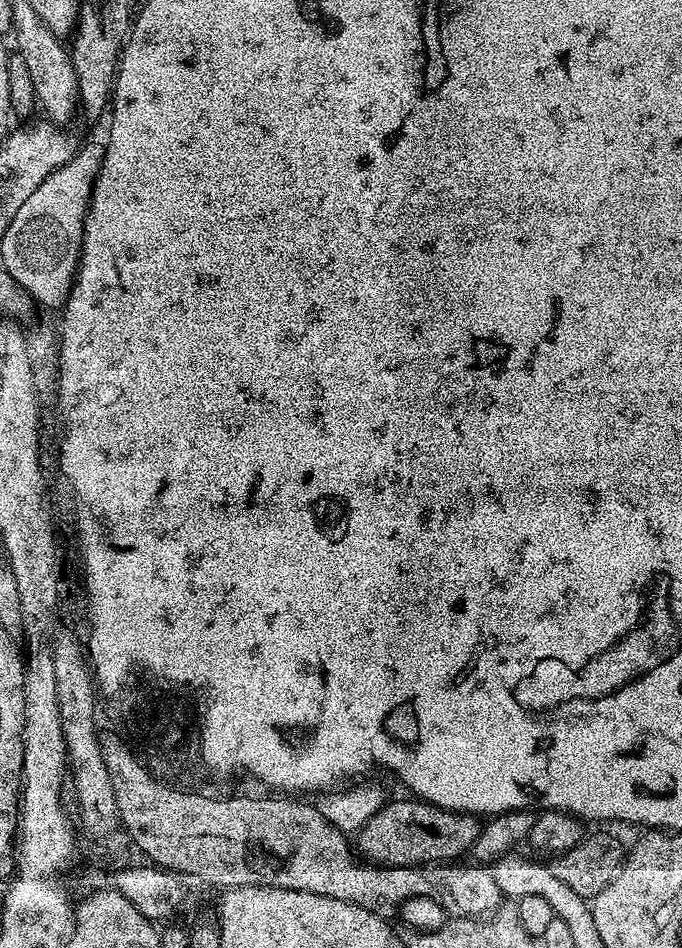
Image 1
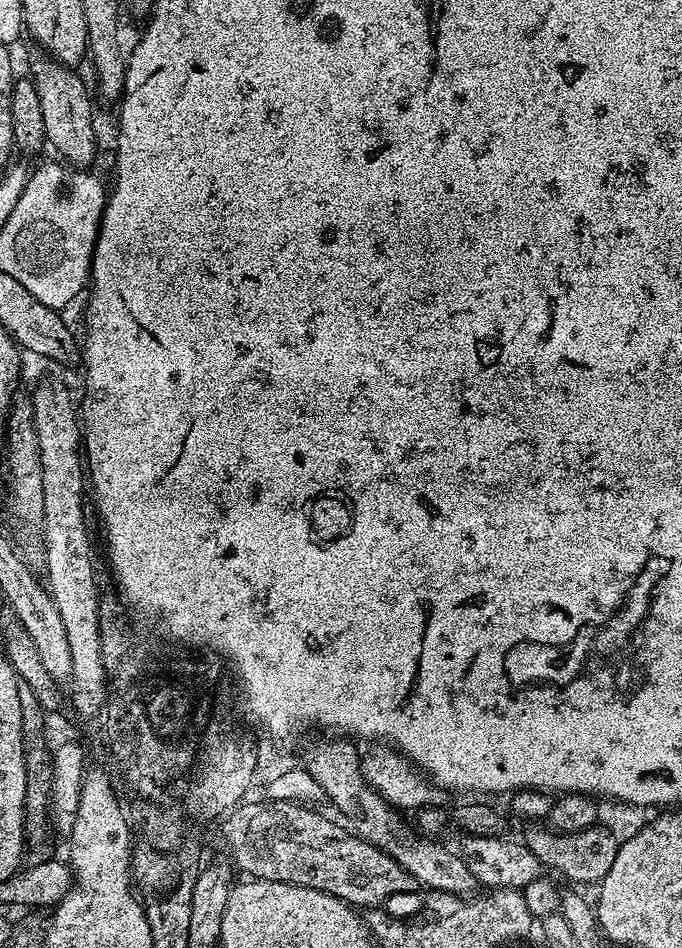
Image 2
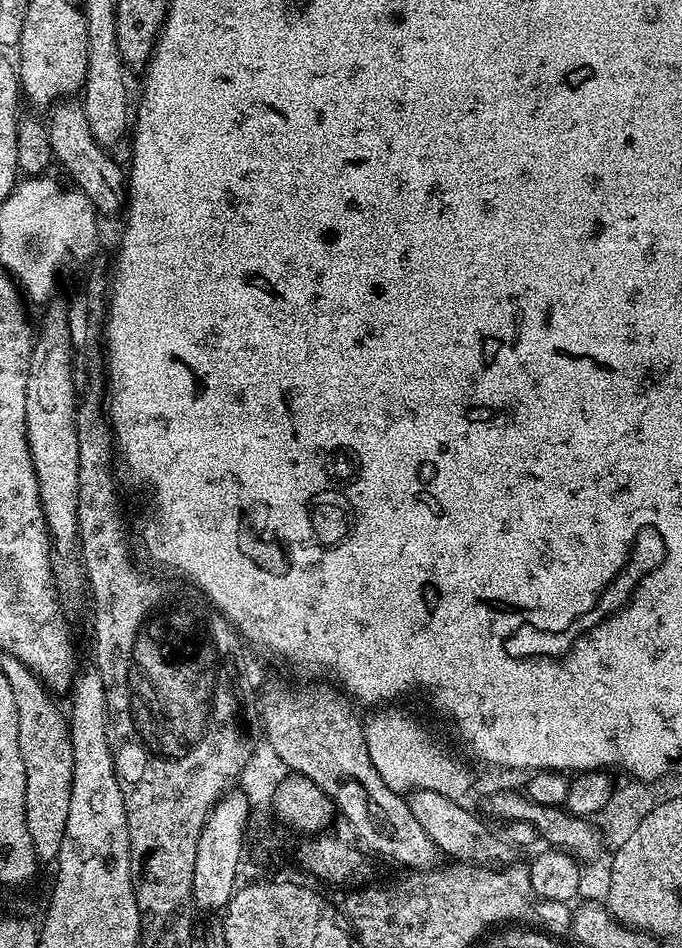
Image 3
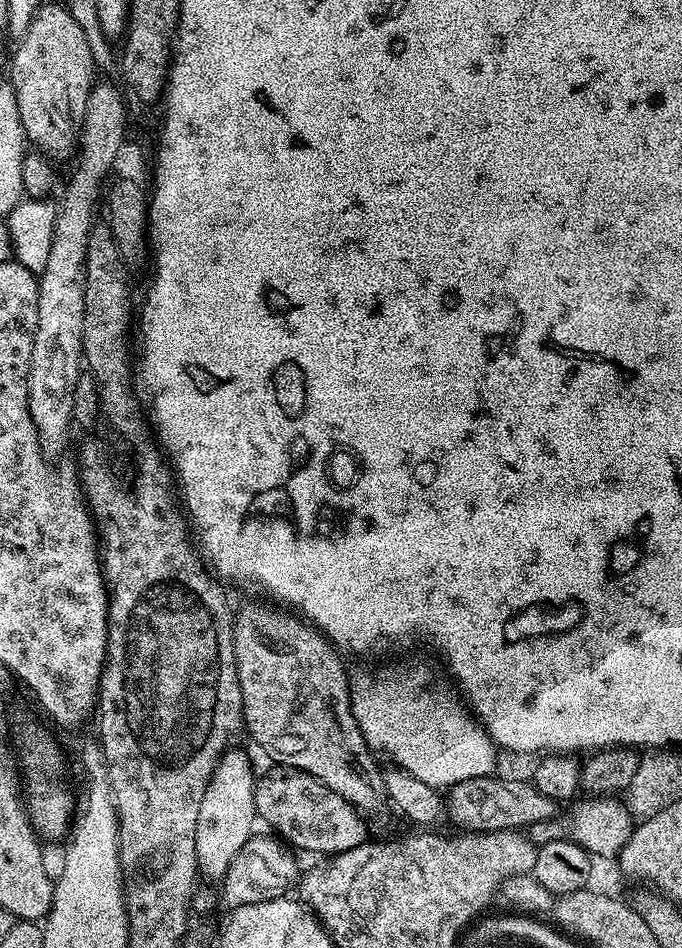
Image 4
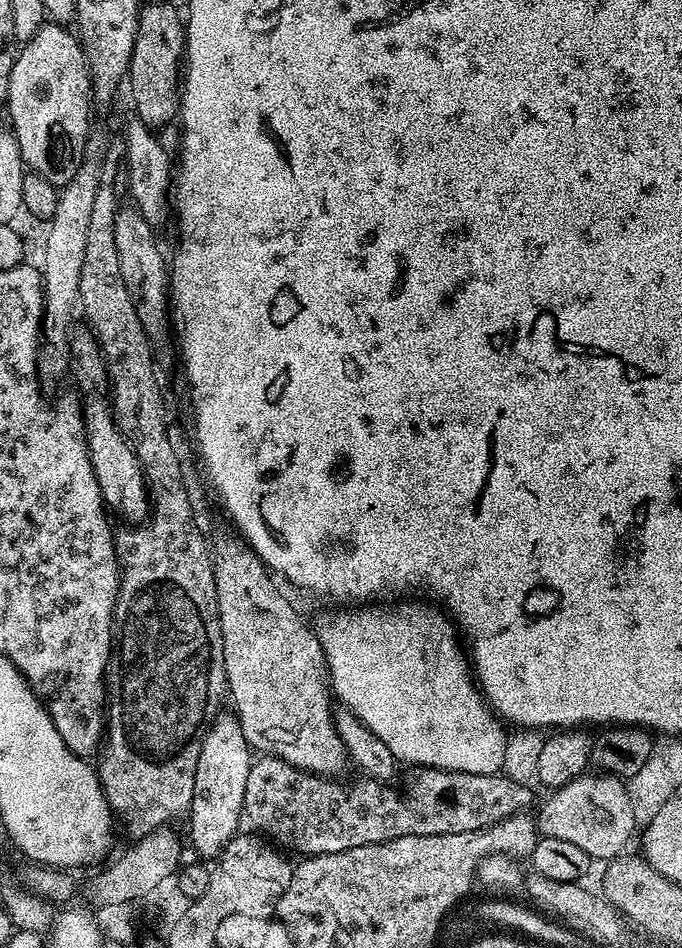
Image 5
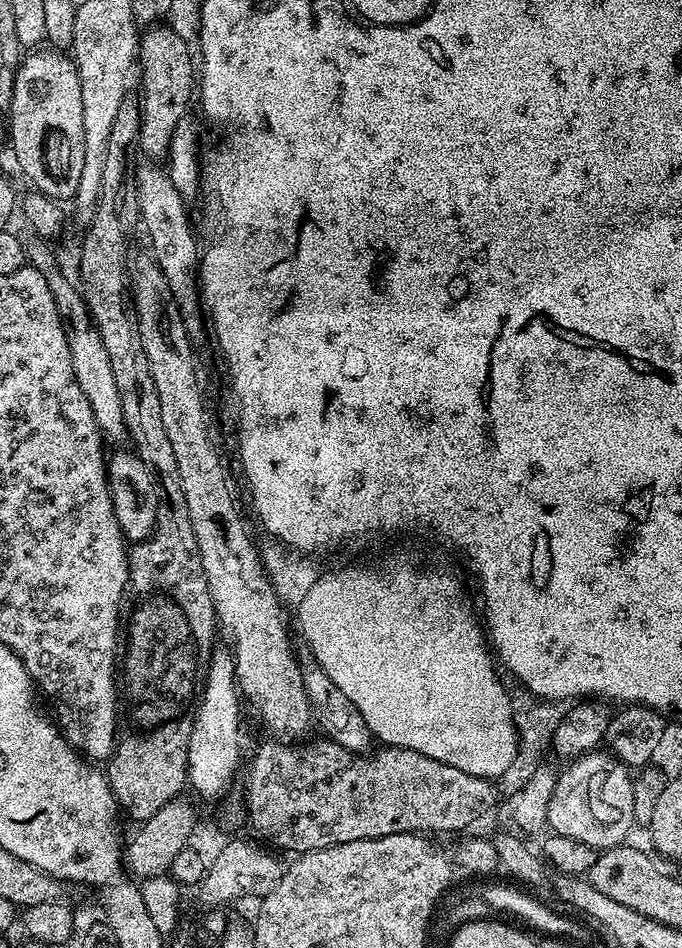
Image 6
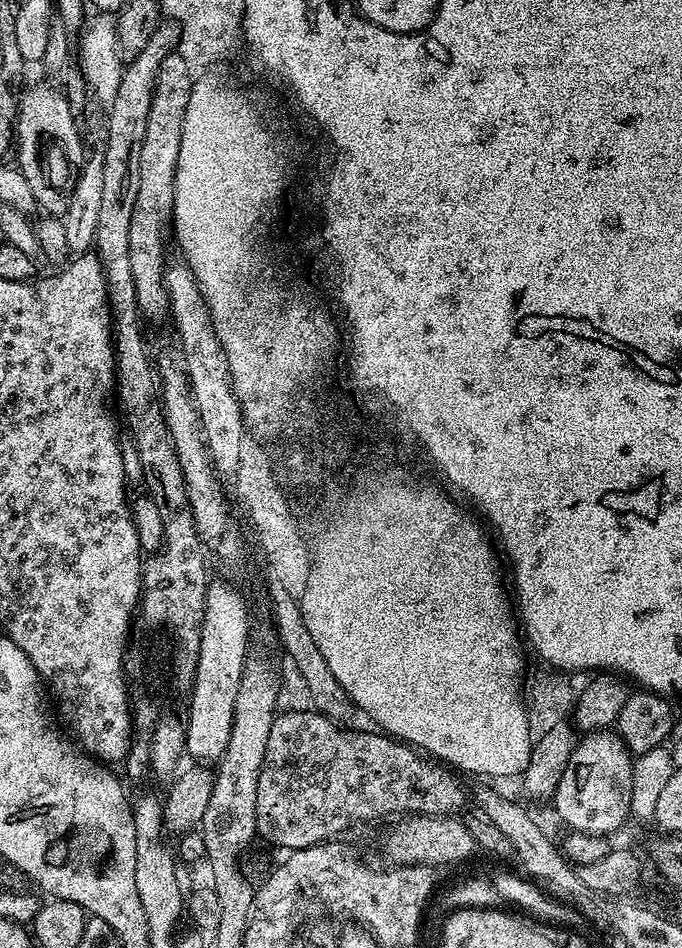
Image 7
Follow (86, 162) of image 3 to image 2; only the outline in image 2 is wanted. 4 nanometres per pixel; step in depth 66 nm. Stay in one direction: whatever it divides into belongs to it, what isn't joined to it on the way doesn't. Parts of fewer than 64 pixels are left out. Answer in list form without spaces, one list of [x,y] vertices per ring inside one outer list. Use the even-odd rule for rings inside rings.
[[[36,50],[30,58],[29,75],[41,99],[46,142],[61,155],[58,156],[65,163],[84,168],[96,156],[96,132],[90,96],[83,80],[74,72],[71,67],[58,63],[40,50]]]

